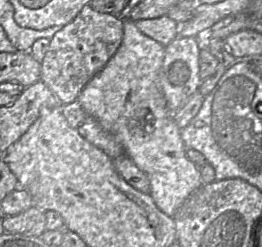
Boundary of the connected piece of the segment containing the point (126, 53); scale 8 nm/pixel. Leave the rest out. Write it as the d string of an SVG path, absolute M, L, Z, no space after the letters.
M123 18L122 42L107 64L87 83L76 101L82 109L95 118L123 147L124 153L137 167L146 173L150 181L150 195L156 206L174 217L185 200L203 185L199 167L186 156L186 147L174 113L168 108L160 85L160 71L165 47L143 34L132 19Z

